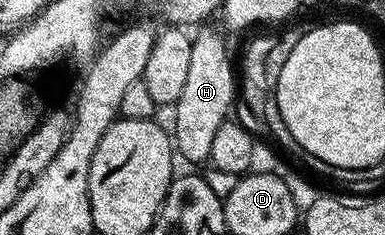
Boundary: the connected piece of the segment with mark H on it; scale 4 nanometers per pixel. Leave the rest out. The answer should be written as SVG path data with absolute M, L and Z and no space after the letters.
M202 31L193 36L192 57L188 64L188 78L184 80L184 93L180 93L177 103L173 104L174 131L172 127L172 143L177 154L182 155L190 163L205 164L212 153L212 140L216 137L216 129L227 122L230 106L236 103L236 67L230 64L230 55L226 52L226 43L218 31Z

